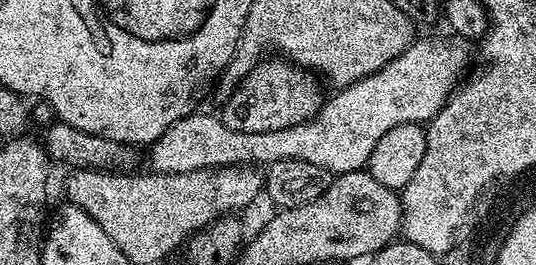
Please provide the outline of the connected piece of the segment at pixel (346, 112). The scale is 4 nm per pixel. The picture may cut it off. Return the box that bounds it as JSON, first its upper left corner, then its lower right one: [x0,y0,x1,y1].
[150,36,473,175]

